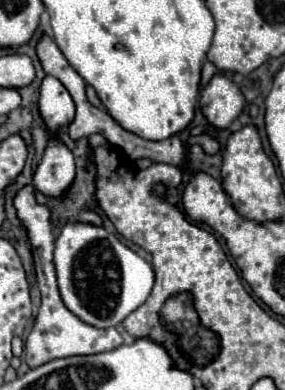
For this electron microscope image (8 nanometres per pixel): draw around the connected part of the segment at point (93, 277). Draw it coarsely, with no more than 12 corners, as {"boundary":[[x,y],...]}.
{"boundary":[[67,221],[53,263],[65,307],[115,327],[151,265],[113,233]]}

